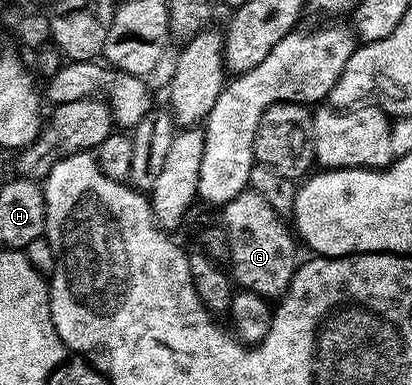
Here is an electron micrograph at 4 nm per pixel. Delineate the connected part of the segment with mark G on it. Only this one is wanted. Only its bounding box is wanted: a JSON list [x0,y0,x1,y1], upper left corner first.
[220,190,296,298]

